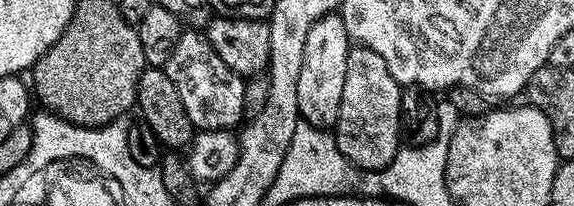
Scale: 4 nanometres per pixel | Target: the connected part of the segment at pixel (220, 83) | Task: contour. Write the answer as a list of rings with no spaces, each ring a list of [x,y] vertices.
[[[183,30],[180,41],[176,41],[176,49],[172,52],[172,57],[168,57],[164,69],[172,85],[176,85],[180,101],[184,101],[184,113],[188,113],[192,125],[197,130],[228,131],[237,128],[243,122],[243,76],[228,69],[228,65],[220,61],[216,49],[212,49],[201,30]]]

